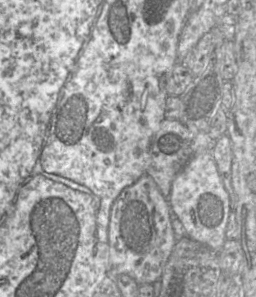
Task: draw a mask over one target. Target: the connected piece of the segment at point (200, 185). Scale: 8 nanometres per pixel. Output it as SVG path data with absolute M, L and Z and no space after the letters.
M211 150L198 152L177 174L168 201L189 238L215 251L222 248L227 240L226 230L232 211L232 201Z

